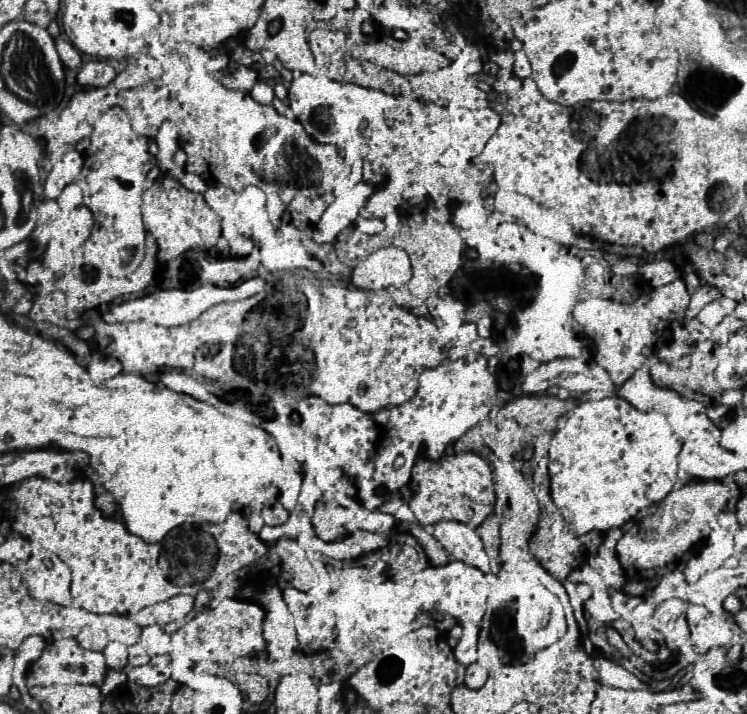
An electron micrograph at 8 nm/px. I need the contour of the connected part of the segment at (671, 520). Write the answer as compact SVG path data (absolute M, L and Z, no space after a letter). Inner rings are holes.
M689 482L679 484L649 520L633 522L623 538L617 542L617 558L623 566L635 566L639 570L649 568L669 568L683 566L697 552L697 548L707 540L711 532L711 522L729 504L729 488L723 482Z

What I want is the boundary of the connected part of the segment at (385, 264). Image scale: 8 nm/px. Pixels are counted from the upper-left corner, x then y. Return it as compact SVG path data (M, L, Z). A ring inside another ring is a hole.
M381 248L351 270L351 284L363 290L401 286L409 280L409 258L401 248Z

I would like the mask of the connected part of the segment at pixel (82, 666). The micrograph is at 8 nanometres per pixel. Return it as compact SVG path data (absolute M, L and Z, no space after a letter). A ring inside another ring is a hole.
M75 638L49 642L39 660L33 662L27 684L29 686L49 686L49 684L101 684L105 674L105 660L101 652L85 650Z

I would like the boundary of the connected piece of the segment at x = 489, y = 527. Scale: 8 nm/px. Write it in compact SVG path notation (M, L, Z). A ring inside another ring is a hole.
M489 514L483 520L483 524L479 524L475 530L483 538L483 542L485 542L487 548L499 546L499 518L495 514Z

